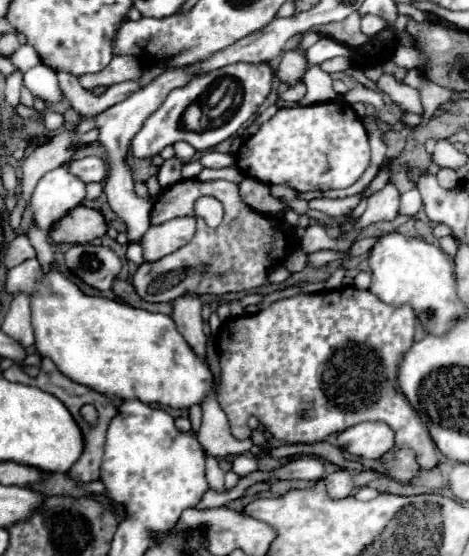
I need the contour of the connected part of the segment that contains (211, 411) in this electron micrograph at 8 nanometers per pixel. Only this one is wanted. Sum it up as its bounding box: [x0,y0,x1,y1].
[197,390,253,458]

